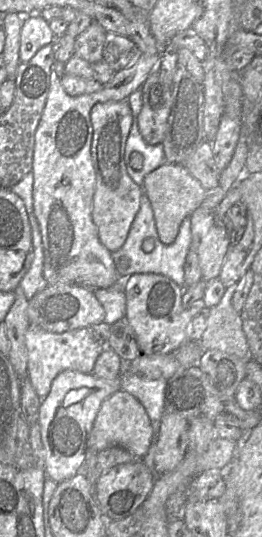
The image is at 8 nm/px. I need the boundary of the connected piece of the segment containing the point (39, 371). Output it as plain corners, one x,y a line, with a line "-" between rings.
30,325
26,334
28,378
39,398
45,398
54,378
63,371
92,374
95,362
106,346
100,345
88,328
69,330
63,333
47,332

